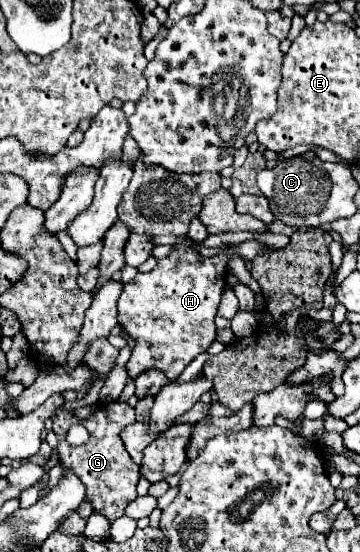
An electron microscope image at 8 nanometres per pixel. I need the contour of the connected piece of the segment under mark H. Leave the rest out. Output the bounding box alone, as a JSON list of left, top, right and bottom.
[118,240,270,380]

